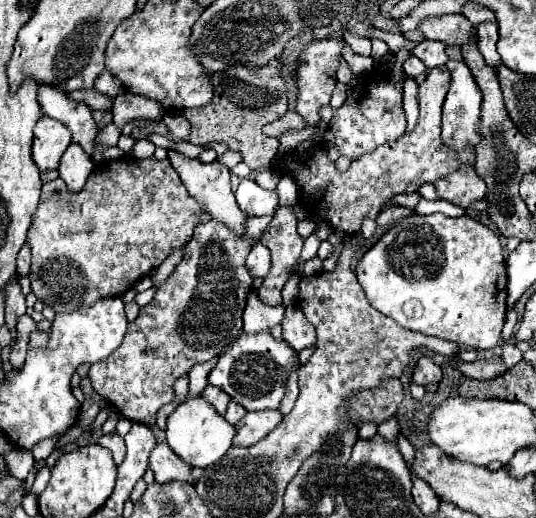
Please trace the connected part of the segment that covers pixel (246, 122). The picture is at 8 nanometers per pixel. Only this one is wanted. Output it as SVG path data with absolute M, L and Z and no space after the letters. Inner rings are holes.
M274 58L268 66L252 70L246 66L232 66L224 72L212 74L214 96L206 106L188 108L180 114L190 122L190 144L210 144L224 142L230 150L236 150L244 156L244 162L252 170L268 168L278 150L278 138L268 138L262 132L264 124L278 120L288 110L288 98L284 88L284 78L280 76L280 58Z

